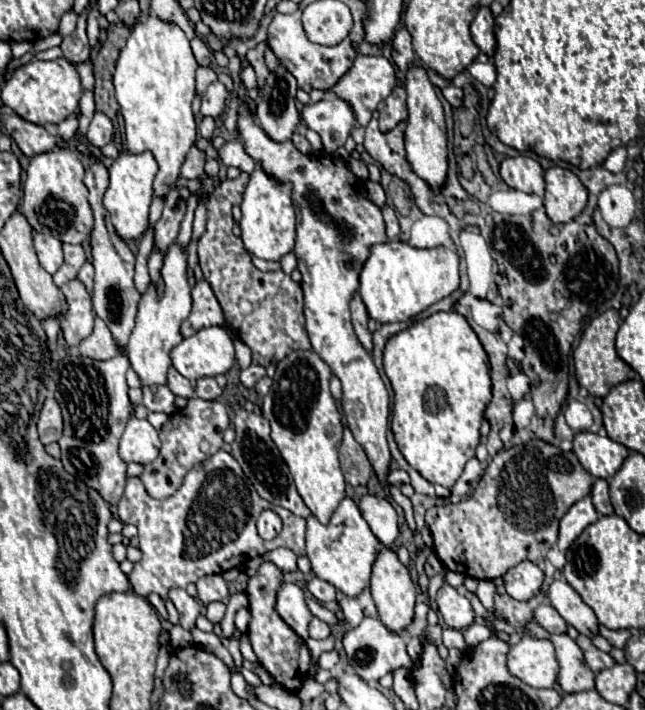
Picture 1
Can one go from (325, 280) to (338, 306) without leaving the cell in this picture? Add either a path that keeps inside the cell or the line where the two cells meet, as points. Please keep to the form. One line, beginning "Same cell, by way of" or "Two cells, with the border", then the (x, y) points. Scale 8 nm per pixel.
Same cell, by way of (332, 293)

